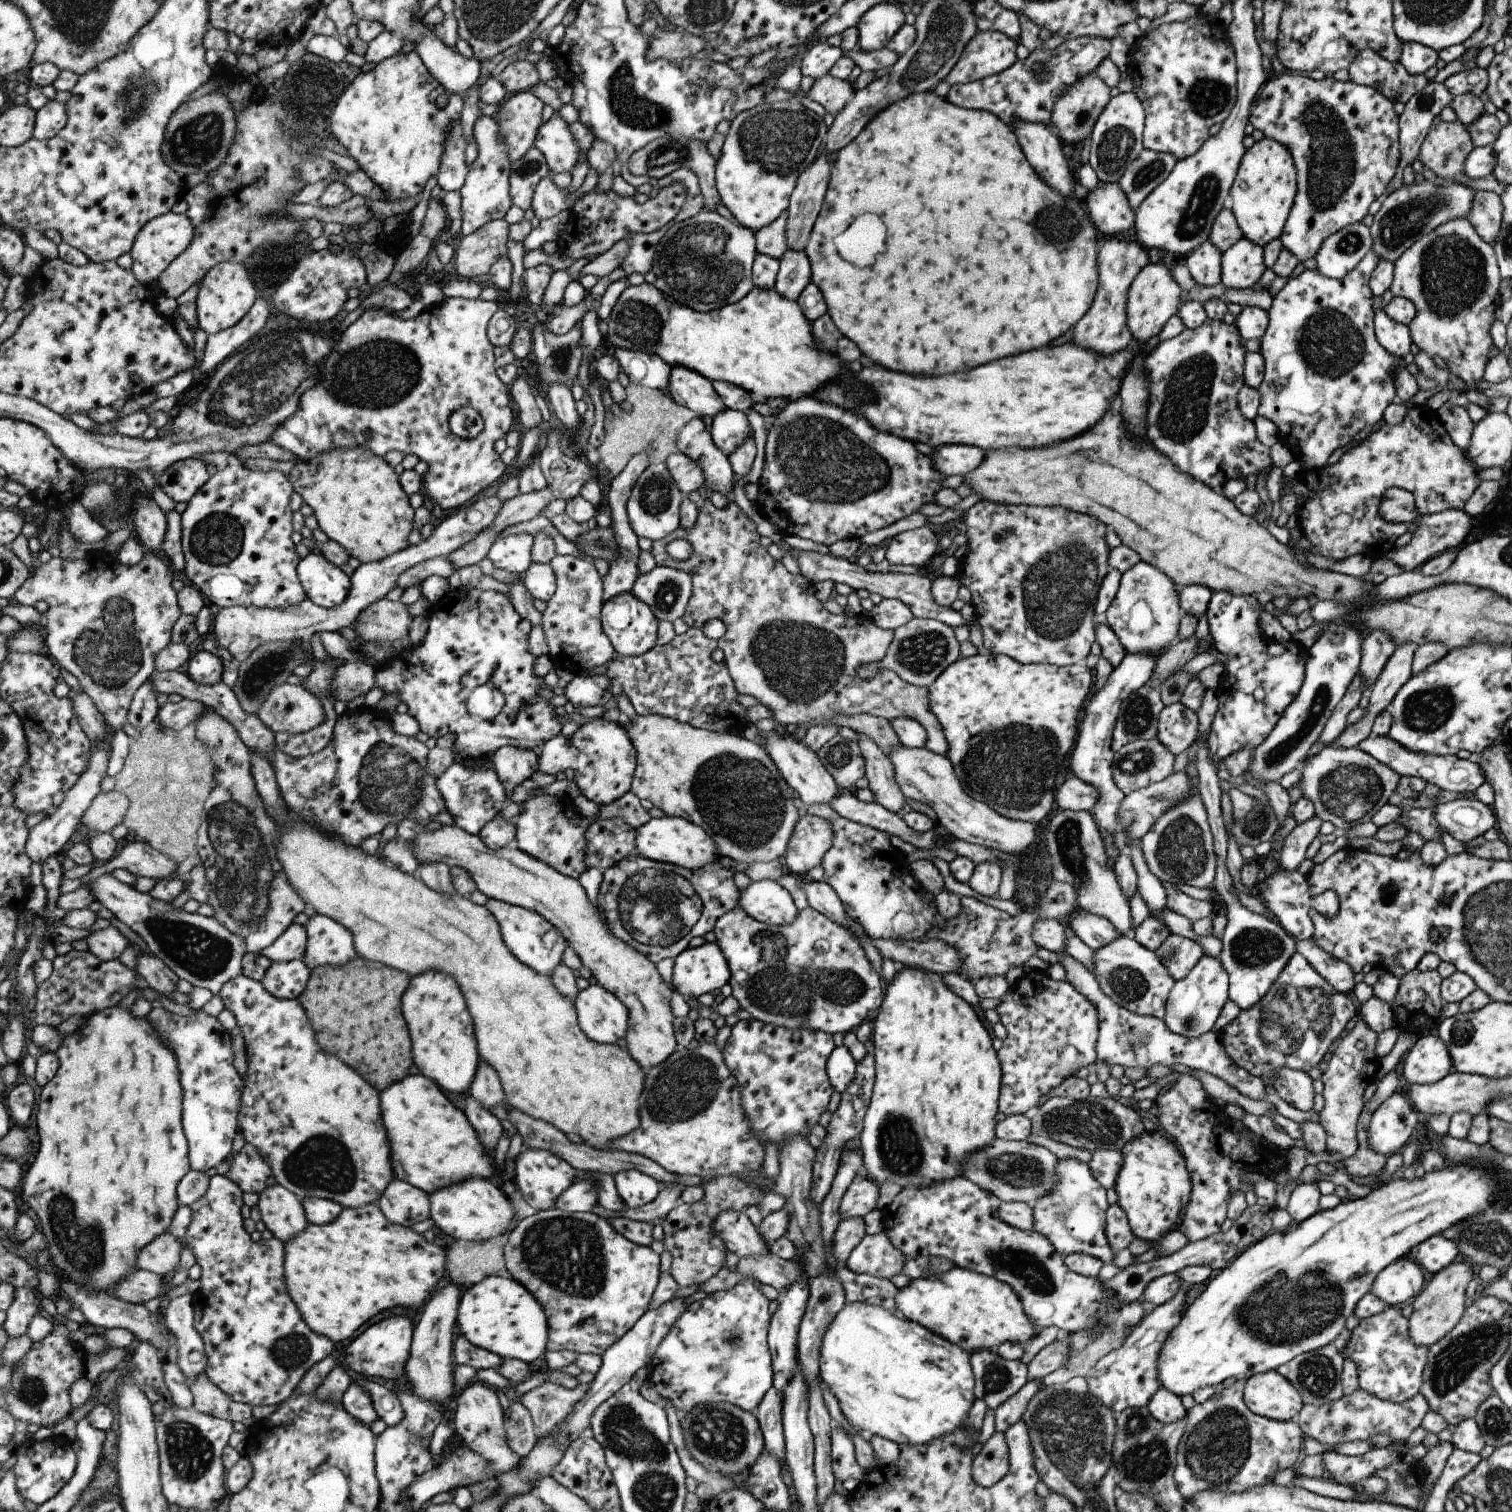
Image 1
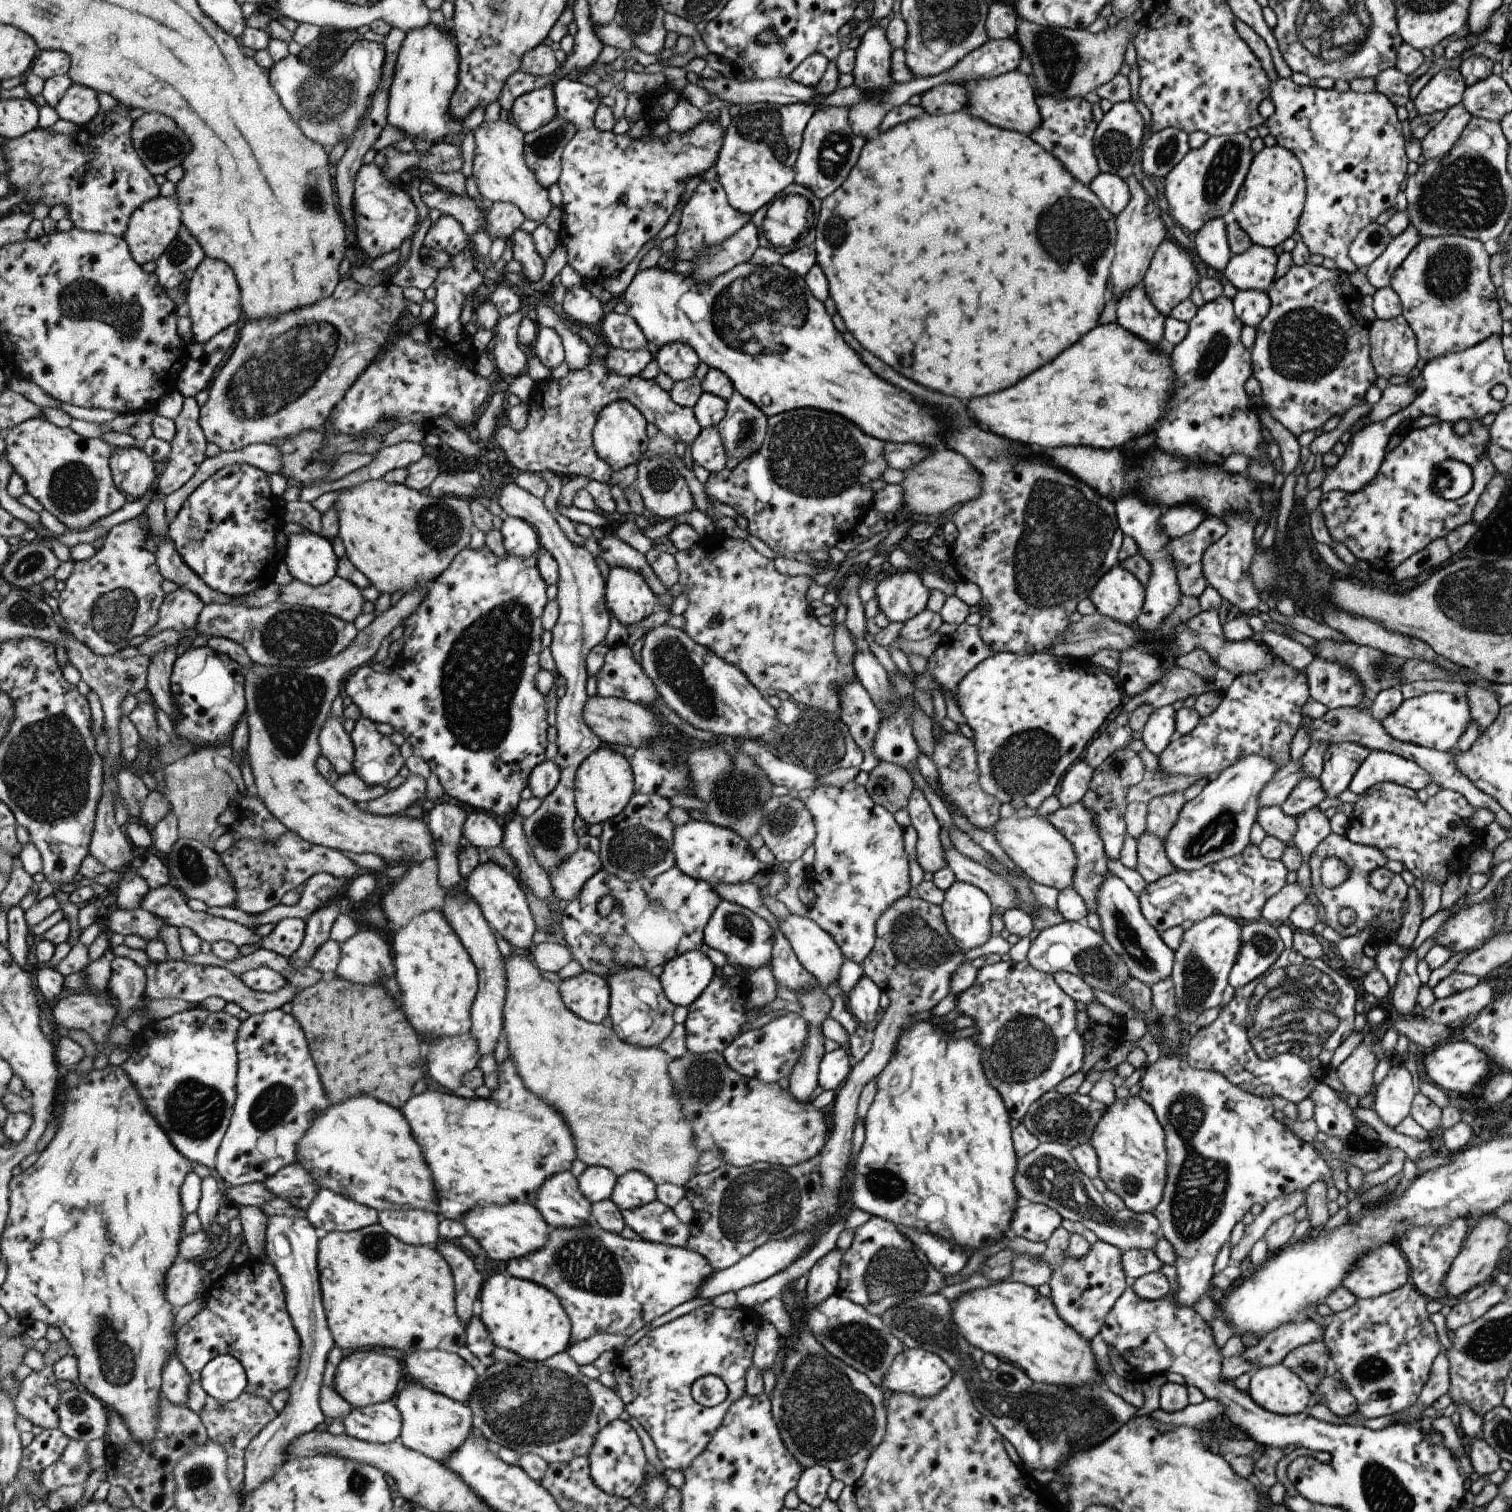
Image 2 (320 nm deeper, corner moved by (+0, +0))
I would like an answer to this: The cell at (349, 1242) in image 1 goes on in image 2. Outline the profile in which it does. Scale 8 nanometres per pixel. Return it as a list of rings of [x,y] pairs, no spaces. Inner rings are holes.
[[[381,1223],[375,1226],[367,1227],[358,1231],[333,1231],[323,1233],[320,1239],[320,1283],[323,1292],[324,1307],[328,1313],[329,1328],[332,1329],[336,1345],[341,1348],[351,1348],[357,1350],[359,1348],[393,1348],[394,1350],[404,1351],[447,1351],[448,1353],[459,1352],[463,1346],[468,1346],[468,1329],[466,1324],[461,1320],[458,1313],[456,1298],[456,1278],[451,1268],[449,1268],[448,1260],[433,1246],[409,1246],[405,1241],[393,1236],[388,1229]]]

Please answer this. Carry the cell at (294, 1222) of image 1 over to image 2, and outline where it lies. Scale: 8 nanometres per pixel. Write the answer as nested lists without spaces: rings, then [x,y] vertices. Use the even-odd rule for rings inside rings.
[[[272,1215],[267,1220],[266,1254],[280,1272],[288,1296],[288,1311],[296,1325],[303,1344],[299,1374],[292,1384],[290,1401],[285,1410],[278,1413],[245,1448],[246,1479],[244,1488],[246,1498],[257,1491],[266,1481],[273,1479],[288,1460],[288,1451],[296,1439],[315,1431],[325,1422],[323,1410],[319,1406],[319,1394],[324,1385],[328,1356],[336,1345],[332,1329],[329,1328],[328,1313],[324,1307],[320,1283],[320,1239],[322,1234],[308,1218],[287,1215]]]

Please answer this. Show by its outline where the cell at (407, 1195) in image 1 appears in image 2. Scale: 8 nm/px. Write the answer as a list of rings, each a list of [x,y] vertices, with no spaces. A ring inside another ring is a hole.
[[[424,1210],[380,1212],[380,1223],[389,1233],[417,1246],[438,1244],[440,1220],[440,1216]]]

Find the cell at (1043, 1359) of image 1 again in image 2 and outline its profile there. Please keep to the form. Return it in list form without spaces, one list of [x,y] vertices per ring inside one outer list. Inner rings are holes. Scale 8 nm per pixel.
[[[1097,1240],[1090,1244],[1088,1251],[1080,1257],[1065,1254],[1063,1261],[1055,1265],[1048,1278],[1049,1298],[1057,1314],[1065,1324],[1087,1340],[1100,1332],[1105,1315],[1127,1288],[1124,1268],[1120,1261],[1121,1253],[1120,1248]]]

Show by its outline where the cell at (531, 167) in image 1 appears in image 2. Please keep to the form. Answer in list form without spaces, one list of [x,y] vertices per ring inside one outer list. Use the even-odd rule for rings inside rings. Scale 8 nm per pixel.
[[[558,115],[546,127],[526,133],[526,161],[546,189],[560,180],[564,150],[576,130],[574,122]]]

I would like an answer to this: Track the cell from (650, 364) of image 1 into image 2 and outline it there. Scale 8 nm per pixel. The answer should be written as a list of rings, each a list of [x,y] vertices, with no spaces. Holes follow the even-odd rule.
[[[610,311],[602,320],[602,334],[611,348],[625,350],[650,347],[639,325],[627,314]]]

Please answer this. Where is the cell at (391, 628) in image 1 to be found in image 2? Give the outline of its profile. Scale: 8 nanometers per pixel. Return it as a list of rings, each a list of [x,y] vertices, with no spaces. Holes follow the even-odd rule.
[[[339,575],[317,586],[293,578],[280,587],[279,602],[311,607],[346,621],[355,620],[366,603],[361,589]]]

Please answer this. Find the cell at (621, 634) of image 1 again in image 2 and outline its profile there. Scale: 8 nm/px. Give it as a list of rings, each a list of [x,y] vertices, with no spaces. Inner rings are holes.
[[[612,566],[605,579],[605,600],[611,614],[622,624],[633,624],[657,608],[656,595],[639,572]]]

